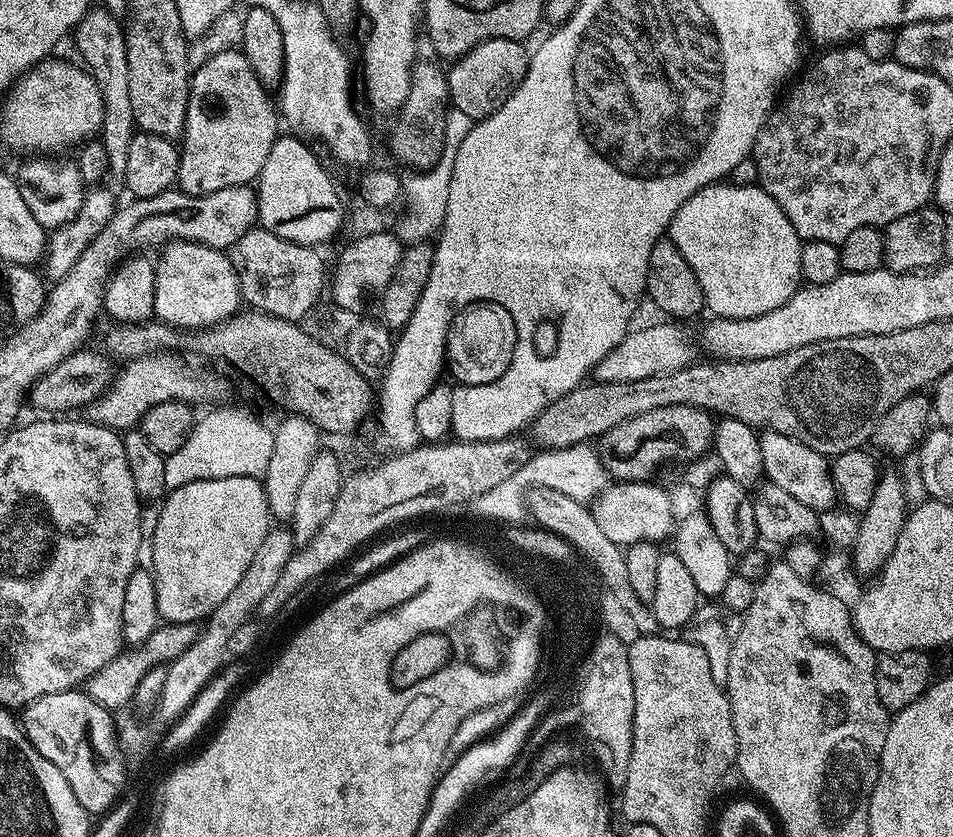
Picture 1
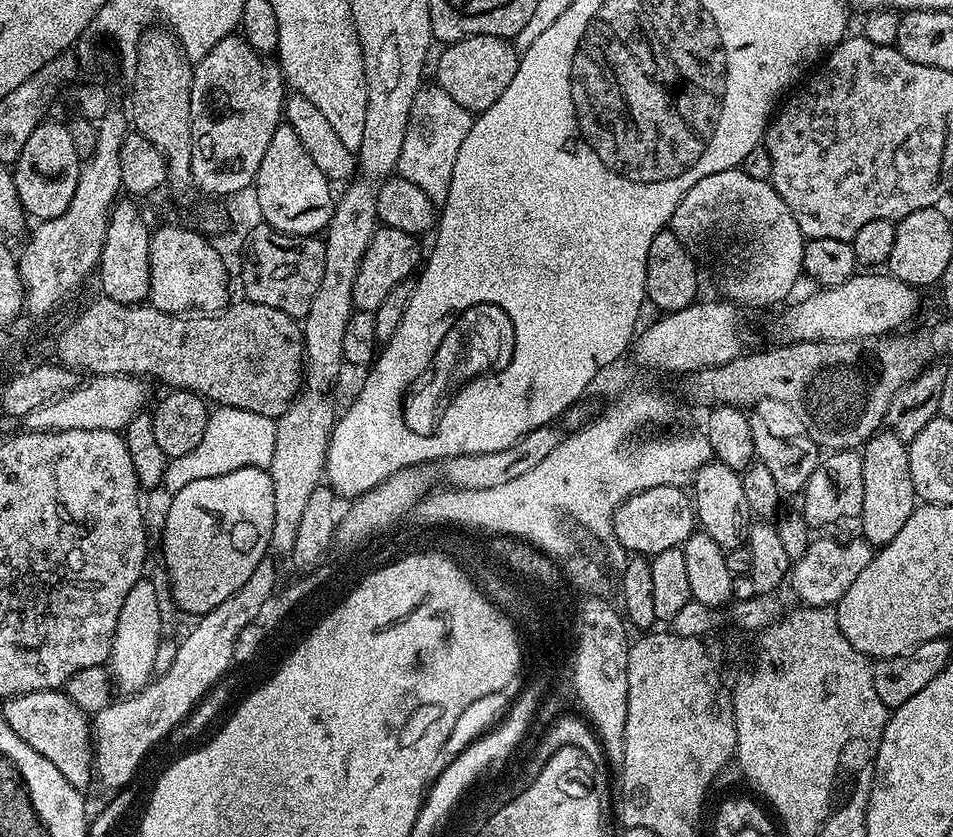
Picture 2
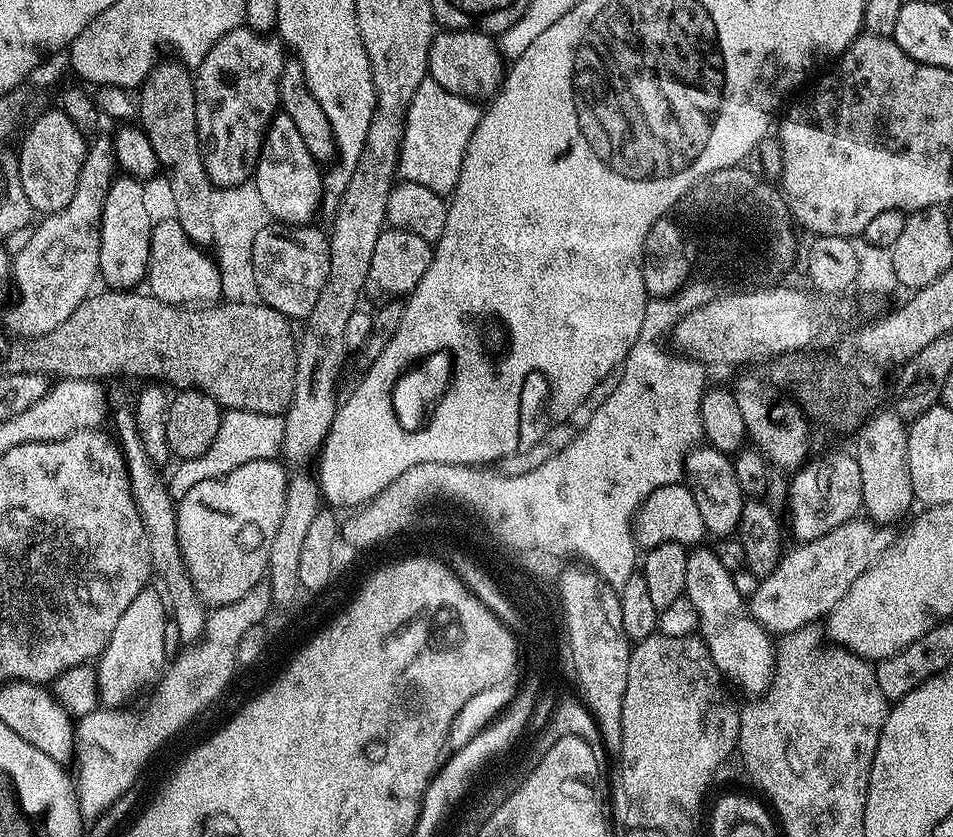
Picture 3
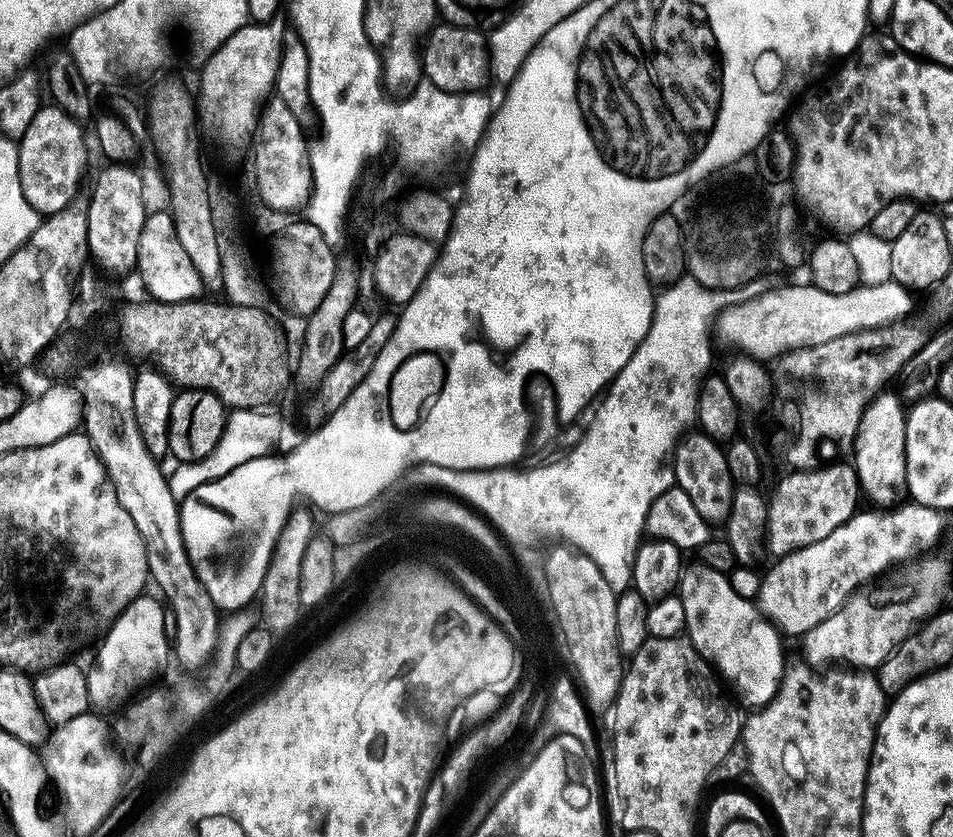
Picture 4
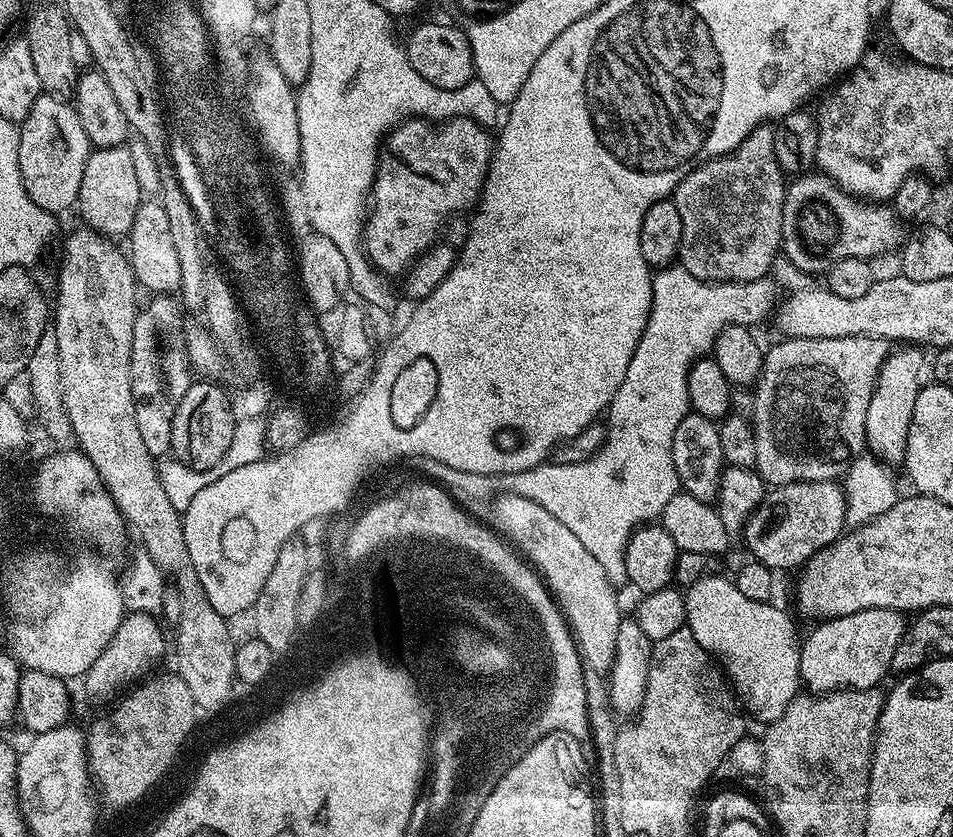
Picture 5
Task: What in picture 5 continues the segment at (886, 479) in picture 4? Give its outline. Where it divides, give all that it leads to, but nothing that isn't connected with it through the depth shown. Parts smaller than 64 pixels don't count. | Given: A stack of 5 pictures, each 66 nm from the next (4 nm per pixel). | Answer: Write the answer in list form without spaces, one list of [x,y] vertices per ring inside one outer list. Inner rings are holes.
[[[900,346],[884,359],[884,365],[880,368],[880,373],[876,379],[873,390],[873,397],[870,398],[870,406],[866,409],[866,448],[869,453],[875,454],[889,466],[903,465],[904,451],[908,445],[908,435],[910,434],[910,418],[914,418],[914,402],[918,402],[918,394],[923,390],[926,383],[926,373],[930,368],[930,356],[923,347],[920,346]]]

